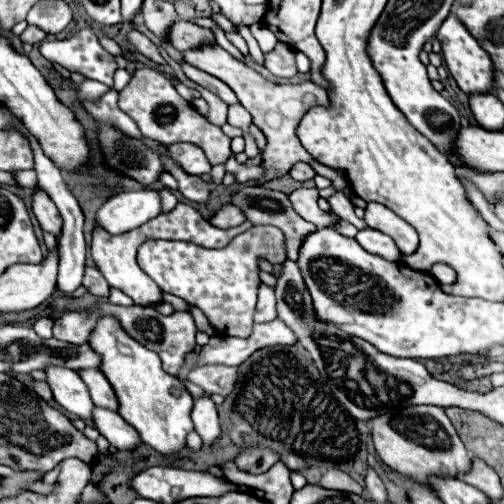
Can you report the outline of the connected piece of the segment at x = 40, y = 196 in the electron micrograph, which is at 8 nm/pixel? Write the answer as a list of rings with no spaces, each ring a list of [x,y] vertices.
[[[38,188],[34,190],[34,194],[32,194],[32,212],[38,218],[42,230],[52,232],[54,236],[62,232],[62,218],[58,214],[58,208],[56,208],[56,204],[52,204],[50,196],[44,190],[38,190]]]

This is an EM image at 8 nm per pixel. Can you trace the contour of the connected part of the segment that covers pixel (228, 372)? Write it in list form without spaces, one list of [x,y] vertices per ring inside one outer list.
[[[206,364],[206,366],[190,370],[188,380],[198,384],[208,394],[228,396],[228,392],[232,392],[232,388],[236,388],[236,372],[238,372],[238,368],[232,368],[232,366]]]

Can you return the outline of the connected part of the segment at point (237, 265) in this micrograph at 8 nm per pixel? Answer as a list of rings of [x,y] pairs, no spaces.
[[[252,226],[244,234],[238,234],[226,248],[220,250],[208,250],[200,248],[196,244],[188,242],[168,242],[168,240],[150,240],[140,246],[138,250],[138,264],[140,268],[168,294],[180,296],[188,304],[200,308],[210,324],[224,336],[238,336],[238,338],[248,338],[253,330],[254,308],[258,300],[258,286],[262,284],[258,272],[258,260],[264,258],[274,266],[284,264],[286,260],[286,248],[284,248],[284,234],[274,228],[274,226]]]

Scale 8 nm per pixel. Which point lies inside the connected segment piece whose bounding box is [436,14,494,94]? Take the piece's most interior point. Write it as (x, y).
(470, 66)

